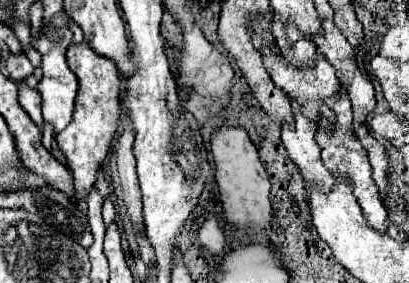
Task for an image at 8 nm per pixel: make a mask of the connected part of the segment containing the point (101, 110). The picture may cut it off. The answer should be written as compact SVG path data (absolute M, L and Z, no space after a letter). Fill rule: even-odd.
M84 39L82 43L72 43L68 47L66 61L68 61L68 67L76 73L80 89L76 97L74 121L62 133L56 135L56 141L68 159L68 169L74 175L76 199L84 199L96 181L96 169L104 161L110 141L118 129L122 83L114 61L94 53L94 49L90 49L88 39Z

